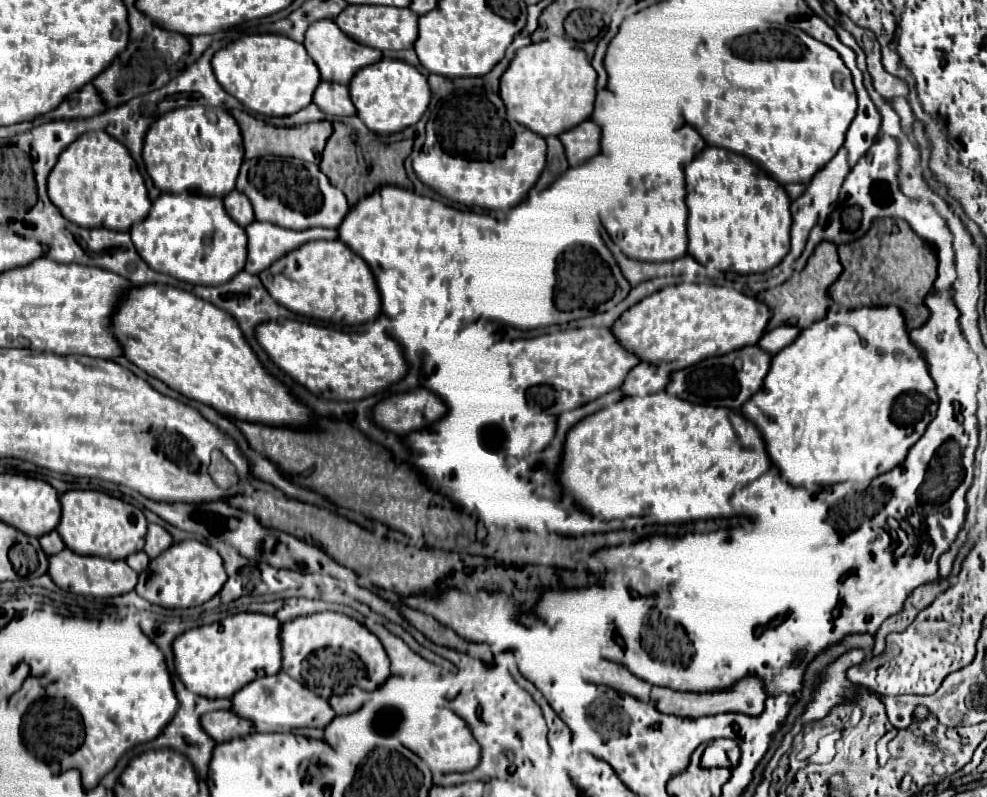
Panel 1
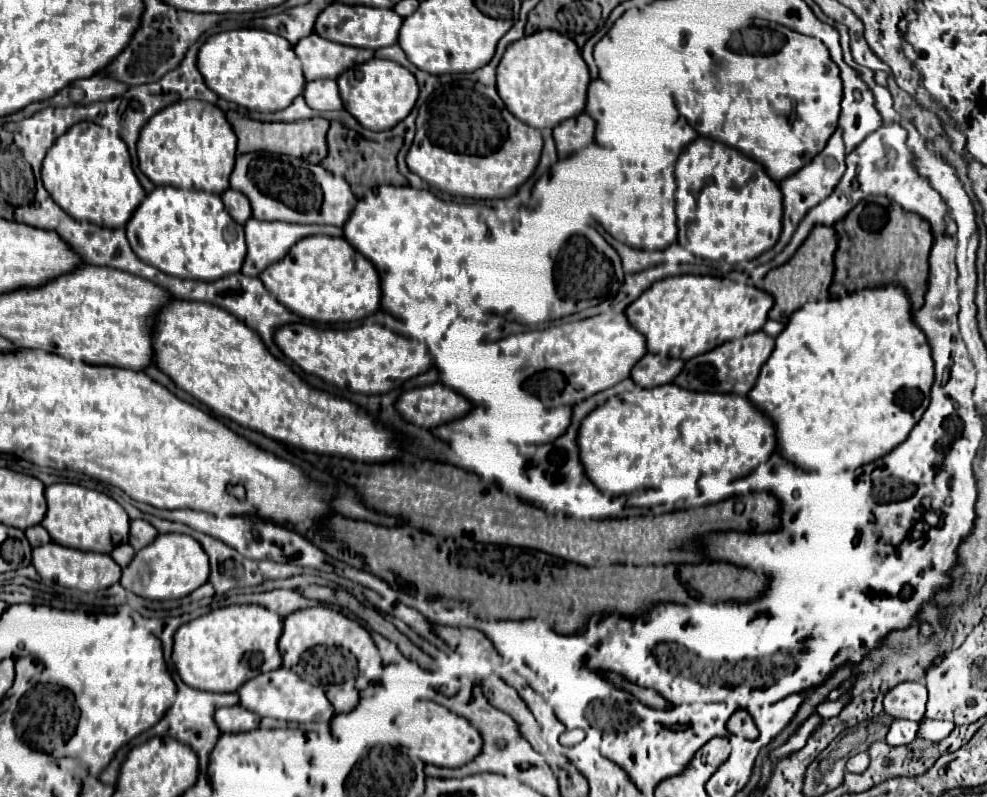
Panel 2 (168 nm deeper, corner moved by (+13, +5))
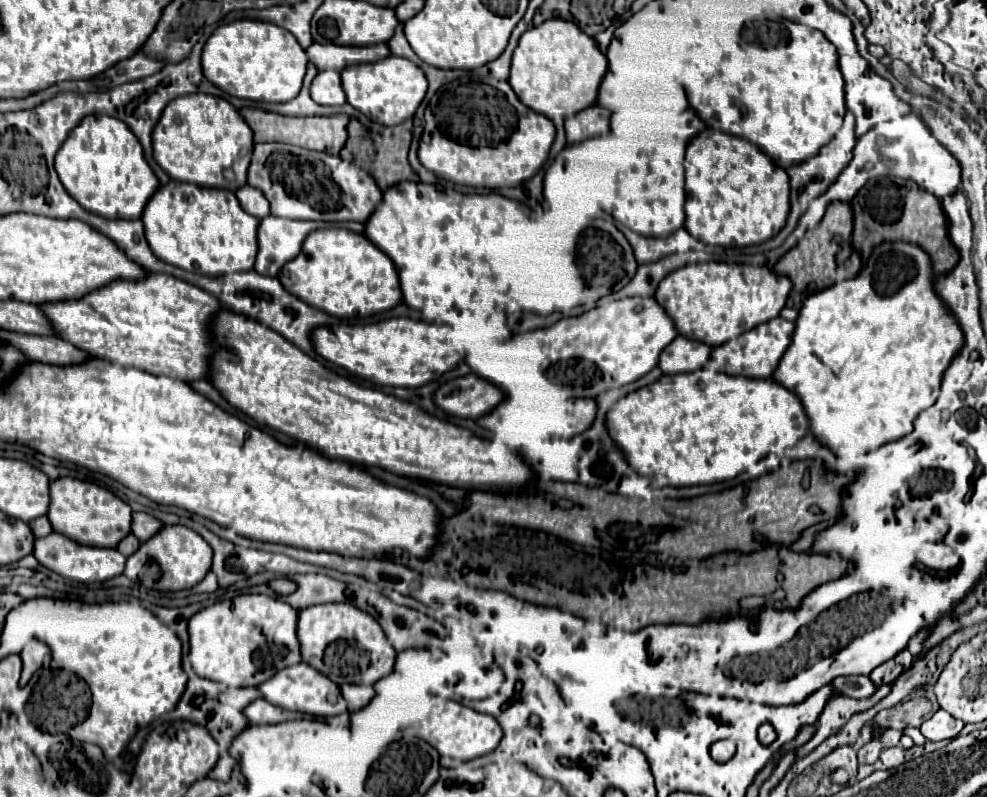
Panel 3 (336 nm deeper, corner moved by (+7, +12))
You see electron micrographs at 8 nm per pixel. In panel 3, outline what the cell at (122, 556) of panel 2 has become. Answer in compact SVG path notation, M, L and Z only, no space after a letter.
M133 535L125 537L125 539L117 545L117 551L121 551L125 557L129 557L131 553L135 553L137 549L139 549L139 541L137 541L137 537L133 537Z

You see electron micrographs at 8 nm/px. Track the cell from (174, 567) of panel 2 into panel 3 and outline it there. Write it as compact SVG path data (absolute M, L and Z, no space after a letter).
M167 525L161 527L159 533L155 533L149 541L141 543L137 553L133 553L127 559L125 575L149 589L157 591L179 591L179 589L189 589L197 585L205 573L211 569L211 557L213 551L209 545L203 541L199 533L185 525Z

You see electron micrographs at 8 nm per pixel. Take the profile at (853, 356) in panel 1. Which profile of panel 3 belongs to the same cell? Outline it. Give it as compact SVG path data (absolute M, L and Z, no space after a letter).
M883 241L877 247L873 247L873 255L867 259L867 263L863 265L863 269L859 271L857 277L841 281L825 291L819 291L815 295L809 295L807 301L803 303L799 317L795 321L795 333L793 333L793 343L789 345L789 349L785 351L785 355L779 361L779 367L773 375L773 379L781 385L785 385L785 389L793 391L805 405L805 411L809 415L809 423L811 423L811 433L825 445L829 447L835 455L845 457L851 451L857 449L871 449L875 445L883 445L887 441L895 441L901 439L903 435L911 433L913 429L913 421L915 417L931 407L937 397L939 397L939 387L941 387L941 379L945 369L951 365L953 357L963 349L963 331L955 319L955 315L951 313L951 309L945 305L945 301L937 295L935 287L933 287L933 263L931 257L915 243L905 243L905 241Z

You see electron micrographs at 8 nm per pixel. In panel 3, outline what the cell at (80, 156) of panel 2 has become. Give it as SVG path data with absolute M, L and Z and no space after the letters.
M87 115L67 137L55 157L55 169L59 173L61 183L69 191L69 195L83 205L83 209L101 215L105 219L141 219L147 201L159 189L159 179L145 161L143 147L133 131L115 117L109 115Z

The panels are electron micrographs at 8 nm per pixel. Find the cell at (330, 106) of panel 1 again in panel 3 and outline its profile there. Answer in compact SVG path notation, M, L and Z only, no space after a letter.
M321 71L311 83L311 99L319 105L343 105L345 93L337 71Z

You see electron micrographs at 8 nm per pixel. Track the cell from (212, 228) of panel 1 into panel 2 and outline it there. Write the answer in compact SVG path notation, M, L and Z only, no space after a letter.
M159 186L135 210L125 226L133 252L161 272L191 280L217 280L241 270L245 258L243 226L225 210L221 198L211 192Z

